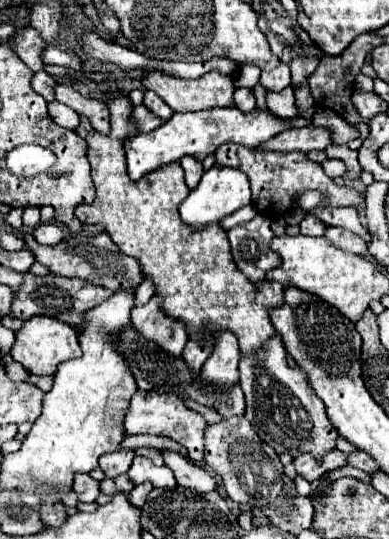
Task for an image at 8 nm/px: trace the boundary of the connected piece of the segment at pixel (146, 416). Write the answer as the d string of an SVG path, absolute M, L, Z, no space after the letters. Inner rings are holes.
M141 390L135 392L129 402L129 408L125 412L123 426L125 426L125 436L135 436L135 434L167 436L167 438L183 444L195 462L203 460L203 430L205 430L207 422L199 412L189 410L171 392L141 392Z

